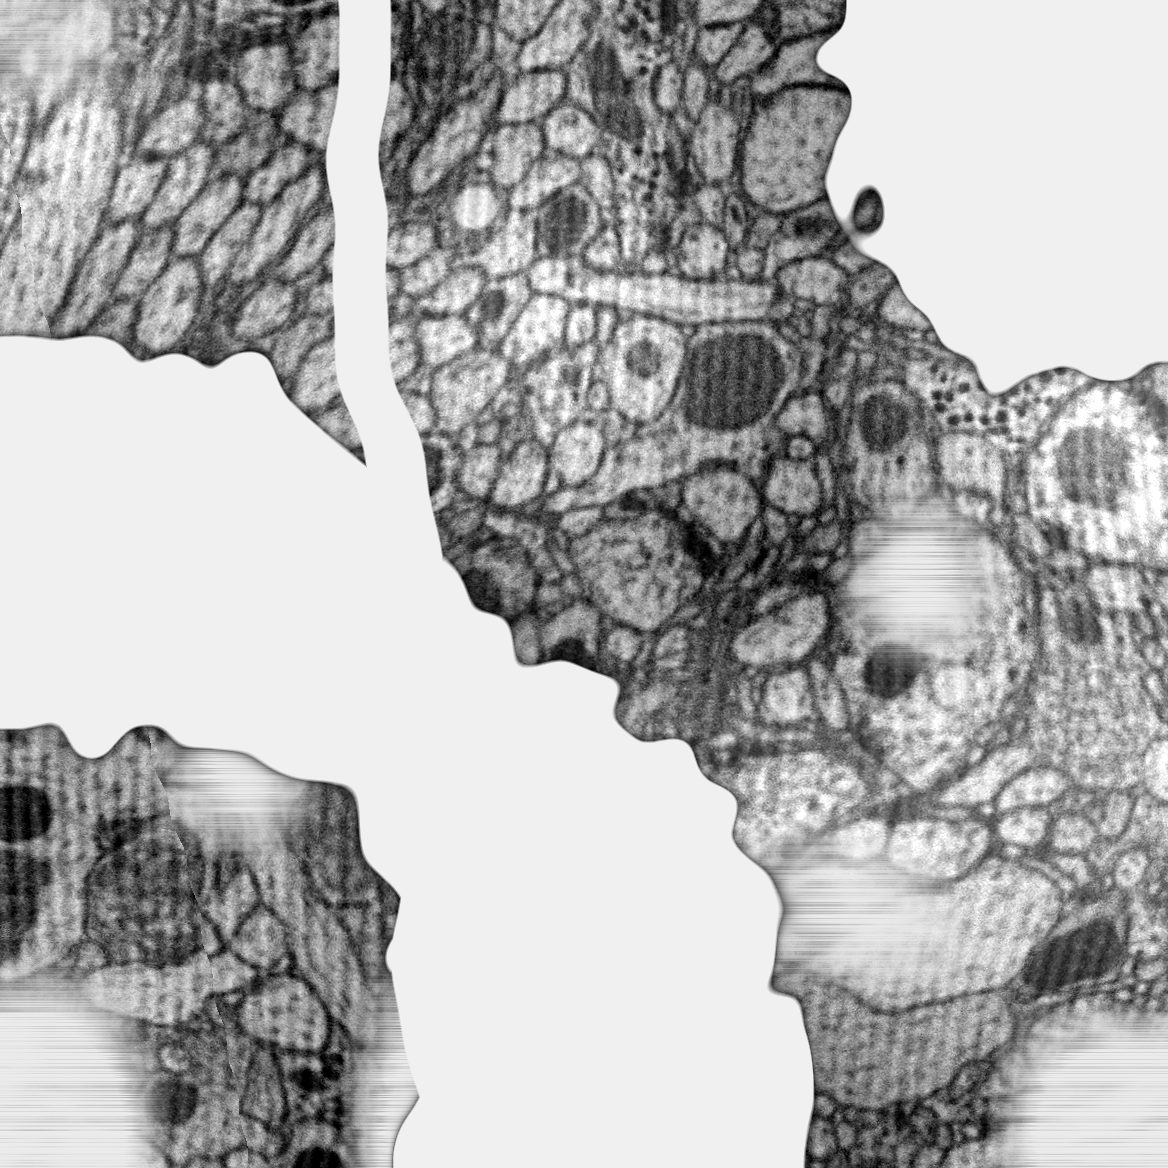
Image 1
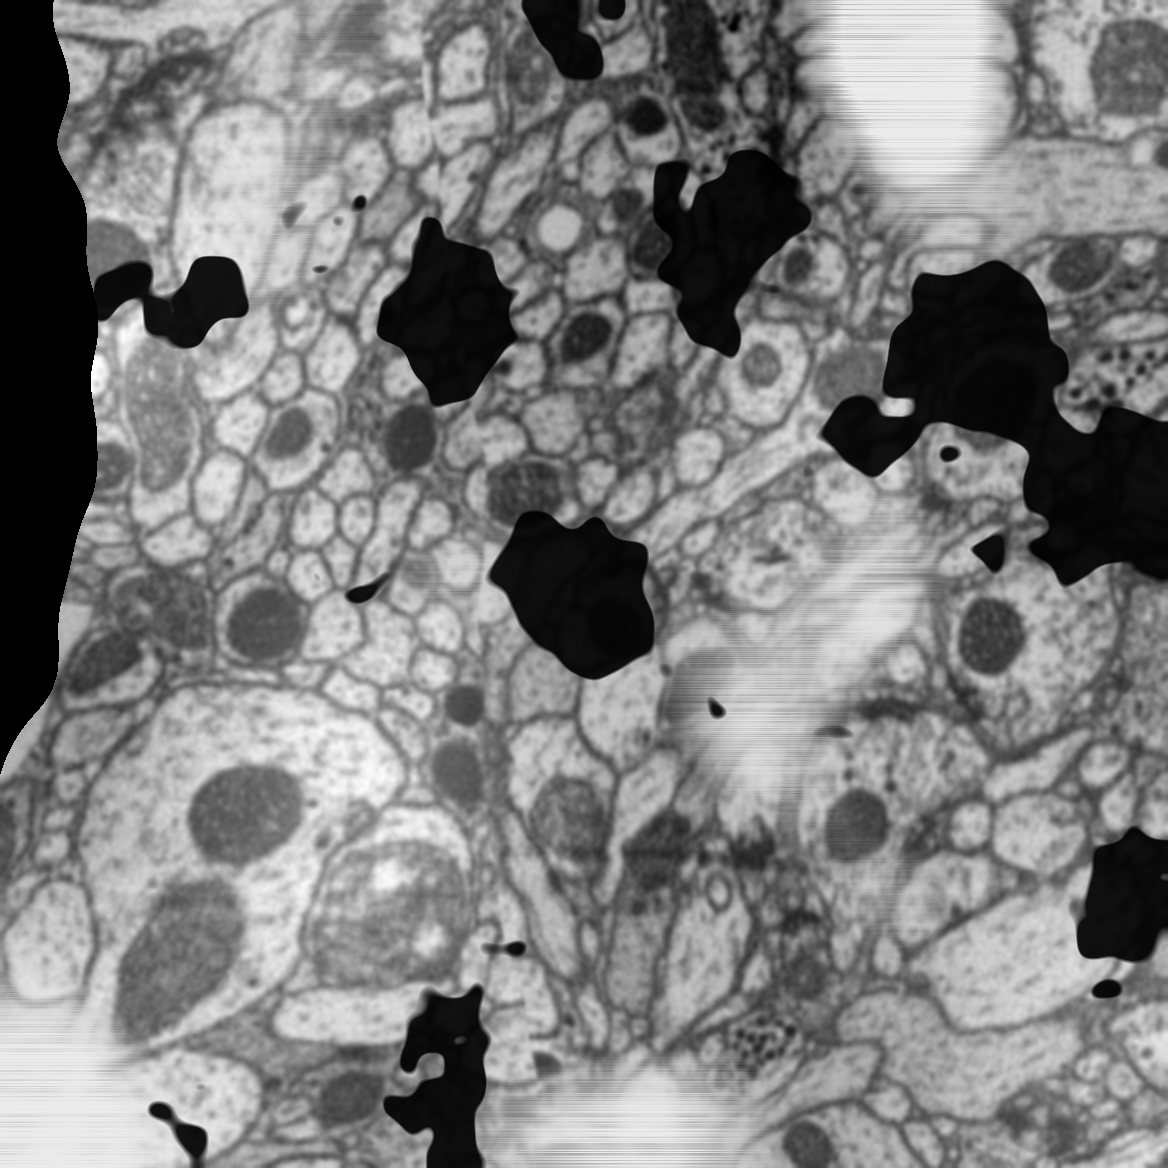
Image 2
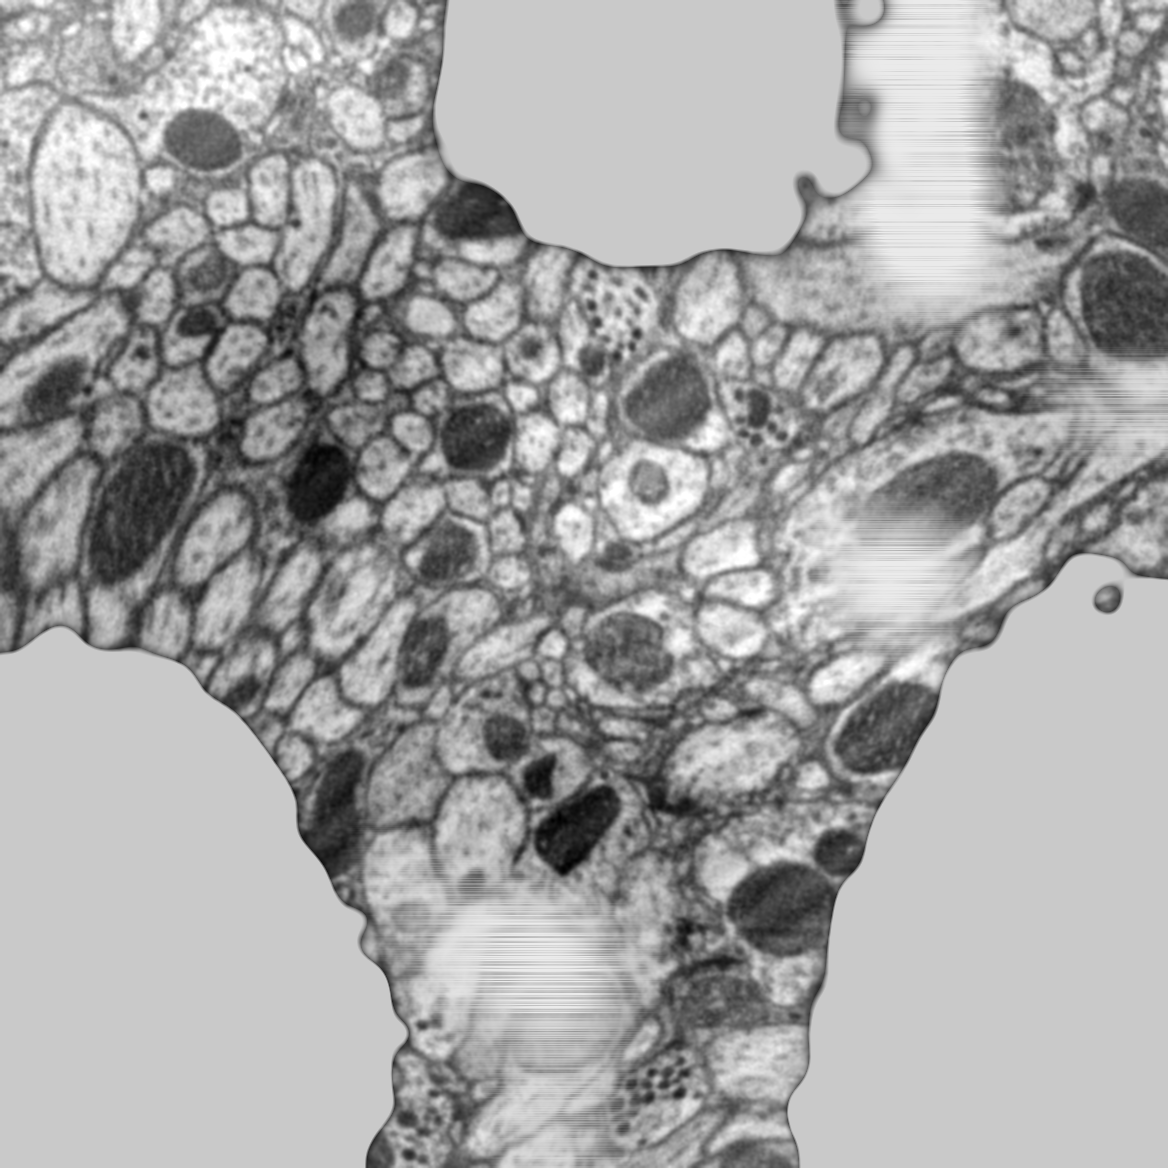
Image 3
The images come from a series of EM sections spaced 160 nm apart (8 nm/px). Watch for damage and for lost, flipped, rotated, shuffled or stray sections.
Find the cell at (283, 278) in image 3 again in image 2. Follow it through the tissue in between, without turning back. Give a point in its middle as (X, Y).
(458, 179)

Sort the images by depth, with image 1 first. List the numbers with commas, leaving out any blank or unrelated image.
1, 2, 3

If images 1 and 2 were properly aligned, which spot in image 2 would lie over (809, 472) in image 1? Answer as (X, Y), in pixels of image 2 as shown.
(922, 456)

